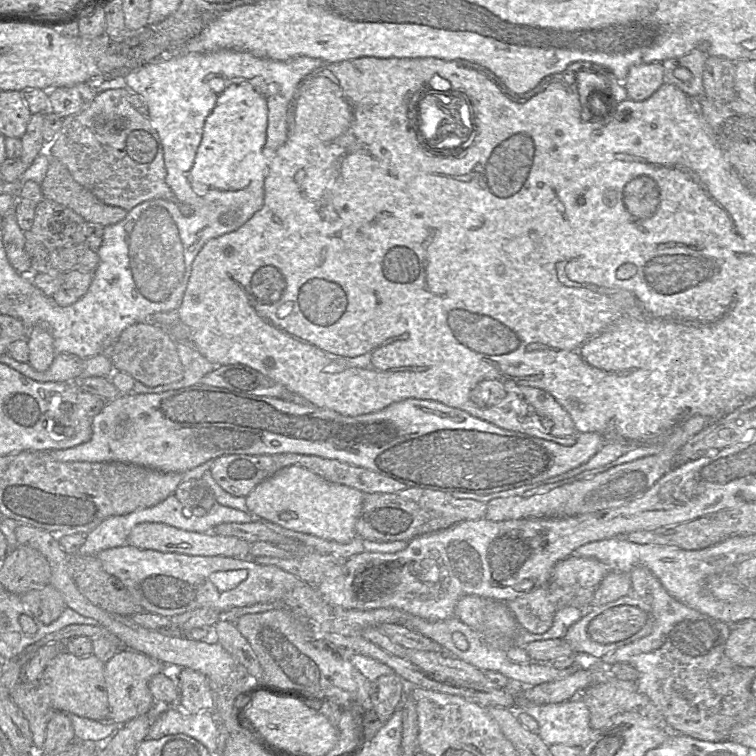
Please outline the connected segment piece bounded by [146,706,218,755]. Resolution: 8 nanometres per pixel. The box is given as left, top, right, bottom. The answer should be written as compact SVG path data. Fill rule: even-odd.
M180 707L163 710L153 721L146 739L185 734L204 745L211 754L217 750L218 720L212 711L189 714Z

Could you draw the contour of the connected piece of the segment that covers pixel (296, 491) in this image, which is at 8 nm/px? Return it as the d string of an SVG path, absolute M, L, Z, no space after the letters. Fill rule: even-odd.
M290 466L254 488L247 496L246 504L251 515L288 530L343 544L357 535L356 521L363 494L355 488L328 482L306 468Z

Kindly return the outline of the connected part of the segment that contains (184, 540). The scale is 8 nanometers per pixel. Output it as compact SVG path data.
M144 522L136 525L129 533L127 544L140 549L155 550L164 553L177 553L190 556L225 556L247 559L251 543L233 536L220 536L213 532L198 533L156 522Z

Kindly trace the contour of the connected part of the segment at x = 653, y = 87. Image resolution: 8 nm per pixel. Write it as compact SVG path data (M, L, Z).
M650 63L632 66L625 82L628 99L644 101L649 98L663 83L662 63Z

